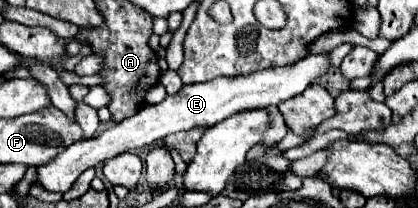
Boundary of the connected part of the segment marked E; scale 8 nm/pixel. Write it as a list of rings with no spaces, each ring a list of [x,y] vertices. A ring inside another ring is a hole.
[[[316,54],[316,56],[306,56],[290,66],[280,66],[280,68],[270,68],[270,70],[258,70],[246,76],[220,76],[210,82],[200,82],[200,84],[184,84],[176,94],[166,96],[160,104],[144,106],[138,110],[136,116],[122,120],[114,128],[90,138],[90,140],[80,140],[74,142],[70,148],[66,148],[54,162],[40,166],[38,168],[38,182],[52,192],[66,192],[70,186],[76,182],[76,178],[96,166],[102,164],[108,158],[114,158],[124,152],[134,152],[144,146],[162,142],[168,134],[180,132],[180,130],[190,130],[194,126],[214,126],[216,122],[238,114],[242,110],[258,110],[270,104],[280,104],[292,96],[302,94],[310,82],[316,82],[318,76],[322,76],[330,68],[328,54]]]

